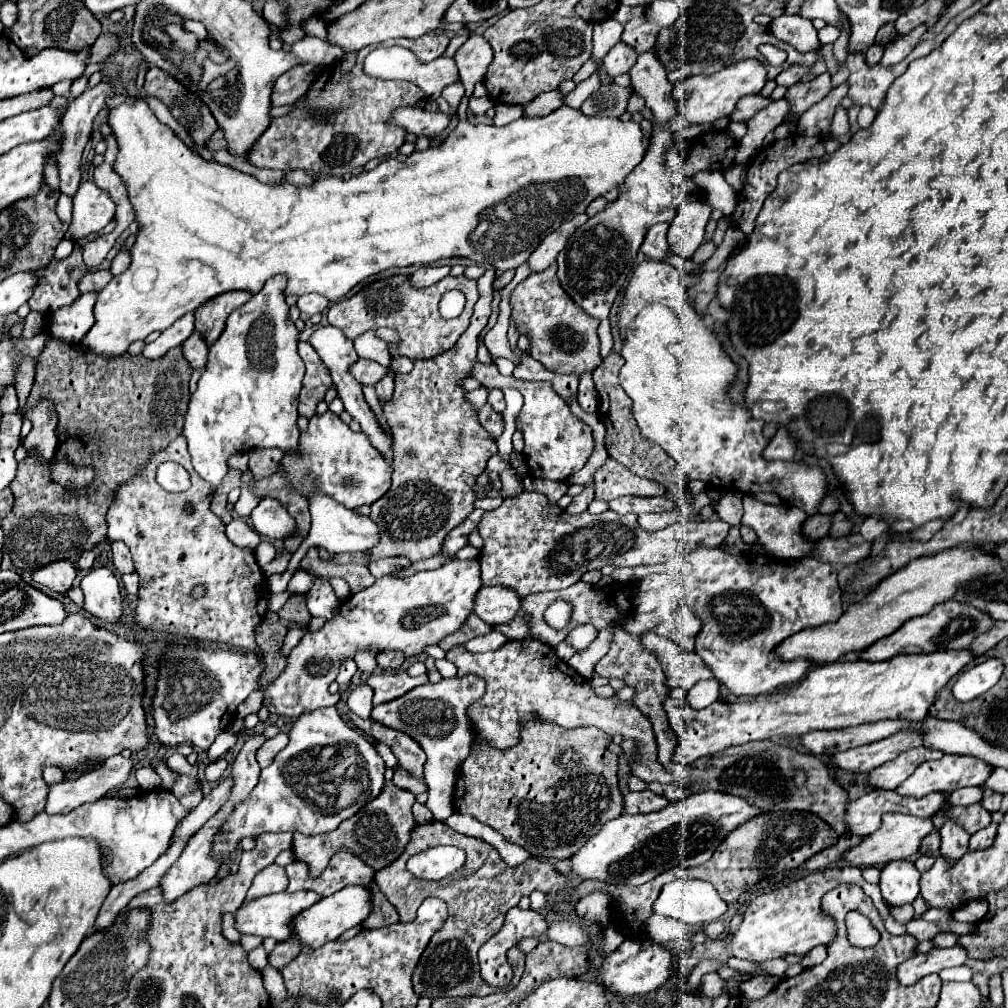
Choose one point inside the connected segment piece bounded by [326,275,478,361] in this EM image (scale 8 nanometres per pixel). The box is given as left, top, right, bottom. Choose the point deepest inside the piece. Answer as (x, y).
(413, 313)

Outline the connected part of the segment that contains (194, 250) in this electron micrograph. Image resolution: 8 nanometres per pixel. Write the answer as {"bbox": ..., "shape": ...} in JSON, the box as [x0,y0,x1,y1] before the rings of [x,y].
{"bbox":[80,97,646,357],"shape":[[[136,97],[132,103],[122,103],[114,109],[110,109],[108,125],[110,125],[110,129],[118,141],[118,155],[116,155],[114,171],[120,175],[122,183],[128,189],[128,197],[130,197],[130,203],[132,203],[134,213],[136,213],[138,233],[136,233],[136,243],[130,249],[130,257],[132,257],[130,267],[122,275],[116,275],[100,291],[96,307],[94,307],[96,323],[80,343],[82,347],[88,347],[88,349],[92,349],[104,357],[122,355],[124,351],[128,351],[130,343],[134,343],[138,339],[146,339],[152,331],[168,329],[182,315],[196,311],[202,303],[214,299],[216,295],[222,295],[222,293],[228,293],[234,289],[236,291],[248,291],[248,293],[256,295],[264,287],[266,279],[272,279],[274,275],[286,275],[288,283],[286,283],[284,295],[300,297],[306,293],[318,293],[330,301],[338,301],[352,287],[362,283],[364,279],[368,279],[380,271],[386,271],[390,267],[410,267],[410,265],[422,265],[424,267],[424,265],[430,265],[430,263],[436,263],[442,259],[450,259],[450,257],[466,257],[478,265],[492,265],[492,267],[496,267],[498,273],[504,273],[508,269],[516,269],[528,261],[532,249],[536,249],[536,245],[540,245],[540,241],[548,233],[556,231],[564,221],[570,221],[572,217],[584,213],[586,207],[596,197],[604,195],[612,187],[622,185],[626,175],[632,173],[632,169],[642,161],[642,157],[646,153],[646,141],[642,137],[642,129],[636,123],[622,123],[620,119],[614,119],[614,117],[586,117],[578,109],[562,105],[560,109],[552,111],[546,117],[538,117],[538,119],[520,117],[520,119],[512,121],[510,125],[504,125],[504,127],[472,125],[470,121],[460,119],[458,127],[448,135],[448,139],[442,145],[430,147],[426,151],[414,151],[410,157],[406,157],[406,161],[398,161],[398,159],[390,157],[390,159],[382,161],[378,167],[374,167],[372,171],[364,171],[356,177],[350,177],[348,181],[340,179],[340,177],[320,177],[312,185],[292,185],[286,181],[284,183],[260,183],[254,175],[240,173],[240,171],[236,171],[232,167],[224,167],[220,163],[204,161],[190,147],[186,147],[182,143],[182,139],[168,125],[164,125],[156,119],[154,111],[148,107],[148,103],[142,97]]]}

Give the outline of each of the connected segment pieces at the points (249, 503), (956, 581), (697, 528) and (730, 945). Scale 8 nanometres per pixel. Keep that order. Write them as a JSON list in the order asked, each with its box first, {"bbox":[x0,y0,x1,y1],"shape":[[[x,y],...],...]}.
[{"bbox":[234,483,260,518],"shape":[[[241,483],[240,484],[241,494],[234,505],[234,513],[238,516],[243,518],[248,518],[251,511],[258,505],[260,502],[260,498],[253,495],[247,484]]]},{"bbox":[776,547,1002,665],"shape":[[[952,547],[940,551],[934,557],[918,557],[910,561],[906,567],[898,569],[890,577],[886,577],[874,593],[868,593],[862,601],[854,603],[844,611],[844,615],[836,623],[826,623],[820,627],[804,629],[786,641],[782,641],[776,653],[784,661],[792,659],[810,659],[816,665],[834,663],[840,657],[848,657],[846,653],[860,653],[878,639],[894,633],[902,623],[912,617],[920,617],[932,611],[934,605],[948,601],[960,583],[966,583],[974,577],[986,573],[1000,573],[1002,565],[996,555],[984,553],[980,547]]]},{"bbox":[478,491,728,597],"shape":[[[524,491],[512,499],[504,499],[498,509],[484,513],[480,521],[484,547],[478,561],[484,585],[504,585],[514,589],[520,597],[526,597],[530,593],[566,589],[580,581],[586,571],[602,569],[604,565],[656,565],[676,555],[690,553],[696,547],[720,547],[728,529],[728,523],[714,519],[674,523],[650,533],[640,529],[634,513],[618,515],[606,511],[592,515],[584,511],[580,515],[570,515],[550,503],[542,493]]]},{"bbox":[676,867,906,983],"shape":[[[834,867],[834,869],[826,869],[826,871],[814,871],[814,873],[810,873],[798,881],[790,881],[788,885],[782,885],[776,891],[758,895],[754,901],[750,901],[748,909],[744,911],[744,919],[742,919],[740,927],[734,933],[730,933],[728,937],[706,939],[704,943],[694,945],[686,963],[680,965],[676,971],[678,979],[682,983],[686,983],[692,969],[702,959],[714,959],[718,963],[726,963],[730,957],[738,957],[738,959],[748,959],[752,963],[762,963],[762,961],[780,959],[786,955],[806,955],[816,945],[828,945],[834,937],[834,923],[832,923],[832,919],[820,915],[820,899],[824,893],[832,891],[834,887],[838,887],[842,883],[852,883],[852,885],[858,885],[864,889],[864,893],[874,901],[880,917],[884,919],[888,933],[892,933],[892,935],[904,935],[906,933],[906,925],[892,919],[892,915],[890,915],[890,911],[888,911],[888,907],[880,895],[880,887],[864,881],[862,869],[858,869],[858,867]]]}]

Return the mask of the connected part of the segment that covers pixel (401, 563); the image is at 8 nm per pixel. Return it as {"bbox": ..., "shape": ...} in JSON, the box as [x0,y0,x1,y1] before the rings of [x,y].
{"bbox":[368,557,410,577],"shape":[[[386,557],[386,559],[380,559],[380,561],[372,561],[368,565],[368,569],[374,577],[384,577],[384,575],[390,575],[398,569],[408,567],[408,565],[410,565],[410,561],[406,557]]]}

